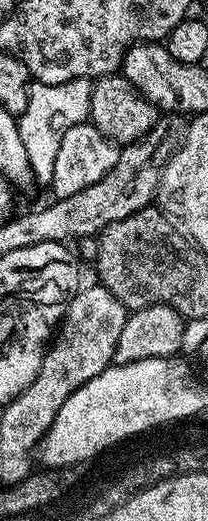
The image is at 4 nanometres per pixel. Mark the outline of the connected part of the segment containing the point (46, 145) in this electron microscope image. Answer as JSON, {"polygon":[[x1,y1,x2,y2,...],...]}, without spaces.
{"polygon":[[77,77,68,83,55,85,31,84,28,107,24,107,21,117,17,118,17,123,20,139,24,139,24,149,28,151,30,166,39,182,49,182,50,172,54,170,56,163,60,139,72,127,83,124,89,118,91,103,92,81,89,77]]}

